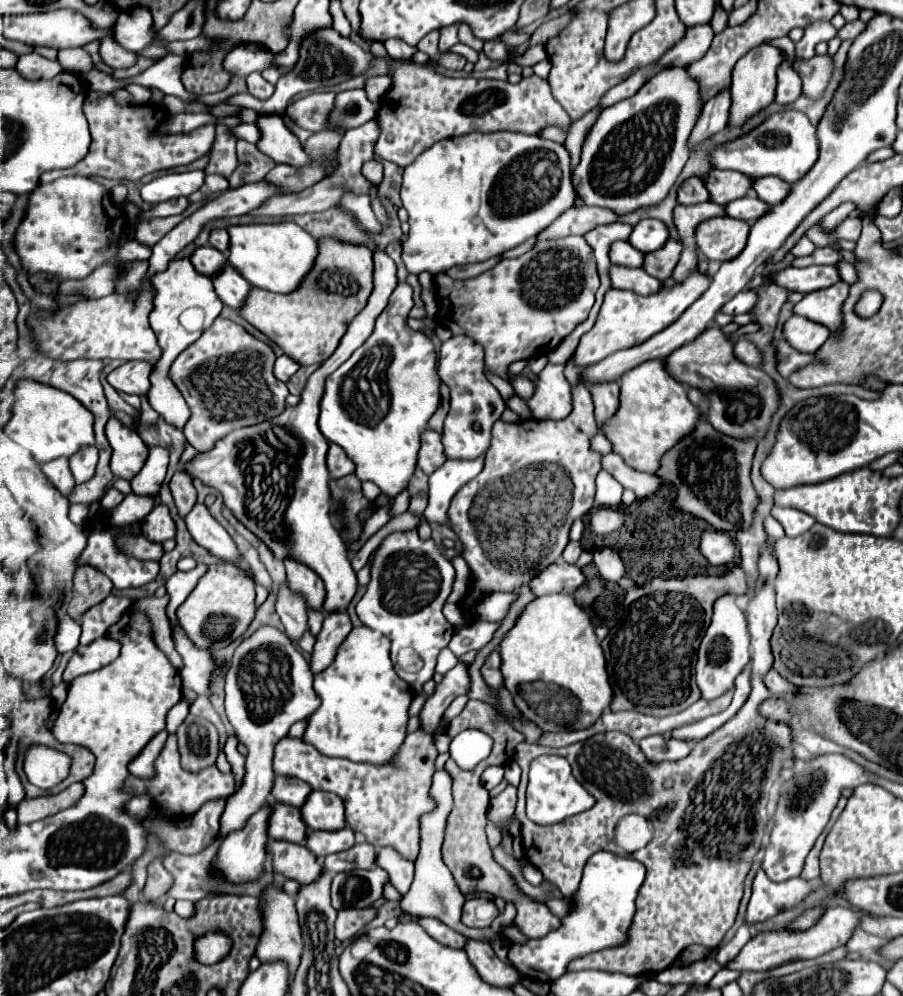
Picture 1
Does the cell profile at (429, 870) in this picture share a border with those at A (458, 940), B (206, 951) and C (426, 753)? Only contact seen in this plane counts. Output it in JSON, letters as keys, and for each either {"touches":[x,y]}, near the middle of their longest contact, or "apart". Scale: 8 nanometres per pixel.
{"A":{"touches":[446,925]},"B":"apart","C":{"touches":[425,813]}}

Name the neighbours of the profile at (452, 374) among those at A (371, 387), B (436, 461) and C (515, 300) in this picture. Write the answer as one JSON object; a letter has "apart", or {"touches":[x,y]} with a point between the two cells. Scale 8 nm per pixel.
{"A":{"touches":[436,368]},"B":{"touches":[442,446]},"C":{"touches":[477,343]}}

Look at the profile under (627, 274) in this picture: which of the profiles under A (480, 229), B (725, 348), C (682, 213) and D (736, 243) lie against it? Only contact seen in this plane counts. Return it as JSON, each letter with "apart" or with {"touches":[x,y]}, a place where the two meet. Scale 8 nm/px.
{"A":"apart","B":"apart","C":"apart","D":"apart"}

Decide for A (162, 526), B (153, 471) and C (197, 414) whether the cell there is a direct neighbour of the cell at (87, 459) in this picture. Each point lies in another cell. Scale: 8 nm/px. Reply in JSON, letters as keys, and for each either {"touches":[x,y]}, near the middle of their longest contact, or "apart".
{"A":"apart","B":"apart","C":"apart"}

